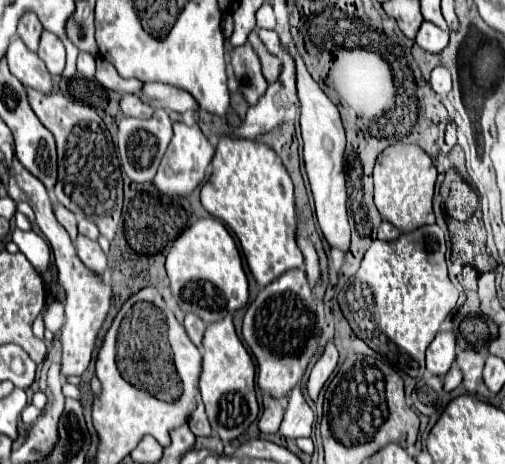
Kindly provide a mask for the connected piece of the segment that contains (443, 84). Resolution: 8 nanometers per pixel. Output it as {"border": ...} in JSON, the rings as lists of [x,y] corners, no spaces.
{"border":[[[442,66],[436,67],[431,72],[429,82],[432,86],[433,91],[441,95],[449,93],[452,89],[451,74]]]}

